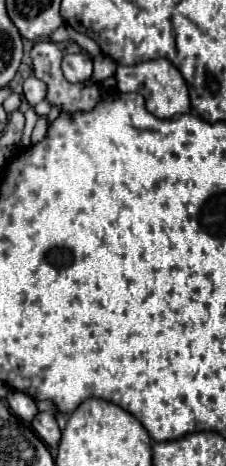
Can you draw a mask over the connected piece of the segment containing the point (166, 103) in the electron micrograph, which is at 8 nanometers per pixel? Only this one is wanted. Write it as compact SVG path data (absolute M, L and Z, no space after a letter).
M166 58L138 62L134 66L118 66L116 88L120 92L142 94L144 100L146 100L146 110L150 114L154 114L156 118L174 118L178 114L186 114L186 112L192 110L190 96L188 96L188 86L186 86L182 74Z

